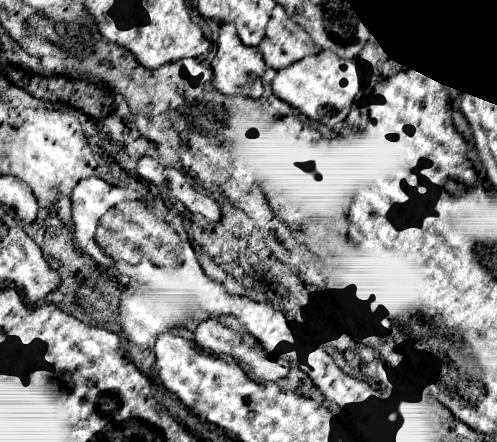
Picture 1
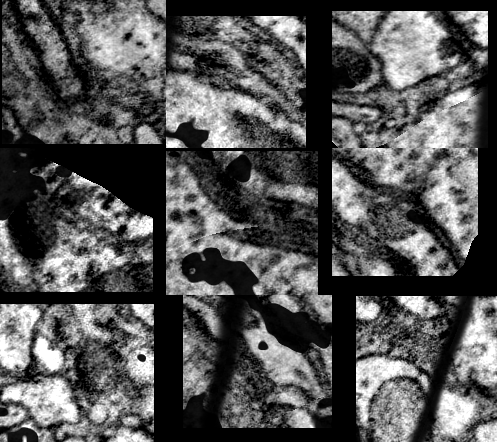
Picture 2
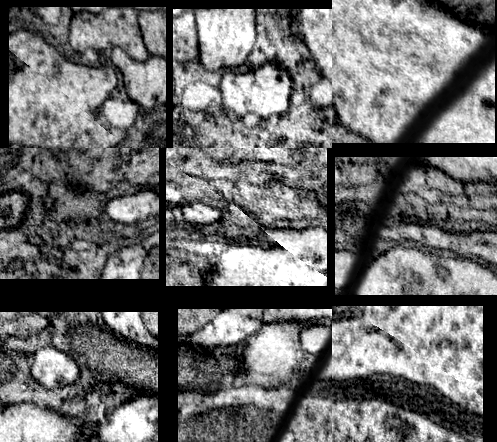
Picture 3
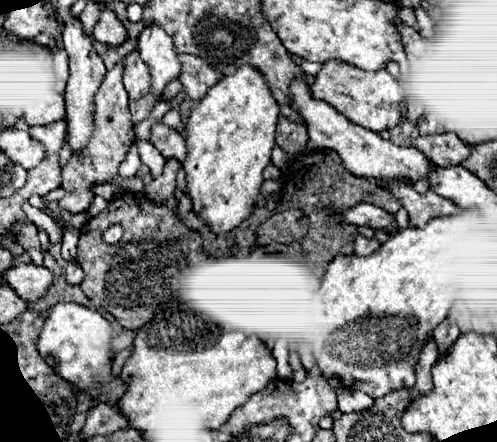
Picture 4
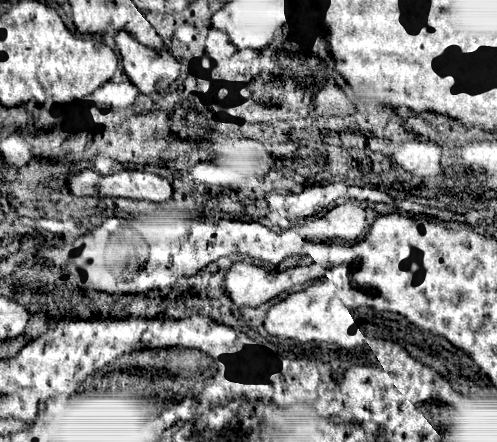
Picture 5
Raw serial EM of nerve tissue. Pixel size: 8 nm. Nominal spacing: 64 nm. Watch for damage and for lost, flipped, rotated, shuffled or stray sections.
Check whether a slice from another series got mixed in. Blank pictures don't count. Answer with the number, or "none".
4

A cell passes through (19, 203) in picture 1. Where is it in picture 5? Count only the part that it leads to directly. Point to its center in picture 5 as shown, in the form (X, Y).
(6, 319)

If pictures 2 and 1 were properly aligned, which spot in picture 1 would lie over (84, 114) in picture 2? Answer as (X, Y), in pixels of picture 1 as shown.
(114, 103)

